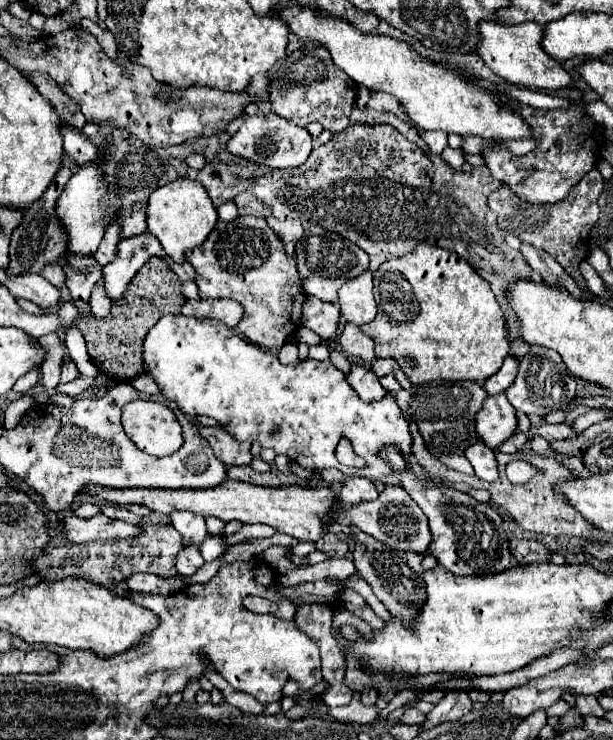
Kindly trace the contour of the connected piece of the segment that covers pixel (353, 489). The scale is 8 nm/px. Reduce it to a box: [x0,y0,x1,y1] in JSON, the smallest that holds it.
[338,478,378,506]

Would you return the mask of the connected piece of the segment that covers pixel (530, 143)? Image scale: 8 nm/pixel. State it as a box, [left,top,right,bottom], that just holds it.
[502,139,536,156]

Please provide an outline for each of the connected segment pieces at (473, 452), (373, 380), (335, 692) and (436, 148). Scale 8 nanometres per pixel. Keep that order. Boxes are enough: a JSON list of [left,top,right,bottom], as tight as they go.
[[464,442,498,482],[348,366,388,402],[324,682,352,708],[420,130,448,154]]

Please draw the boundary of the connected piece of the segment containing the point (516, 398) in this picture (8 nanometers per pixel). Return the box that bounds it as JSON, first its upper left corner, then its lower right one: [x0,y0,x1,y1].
[504,346,576,416]

